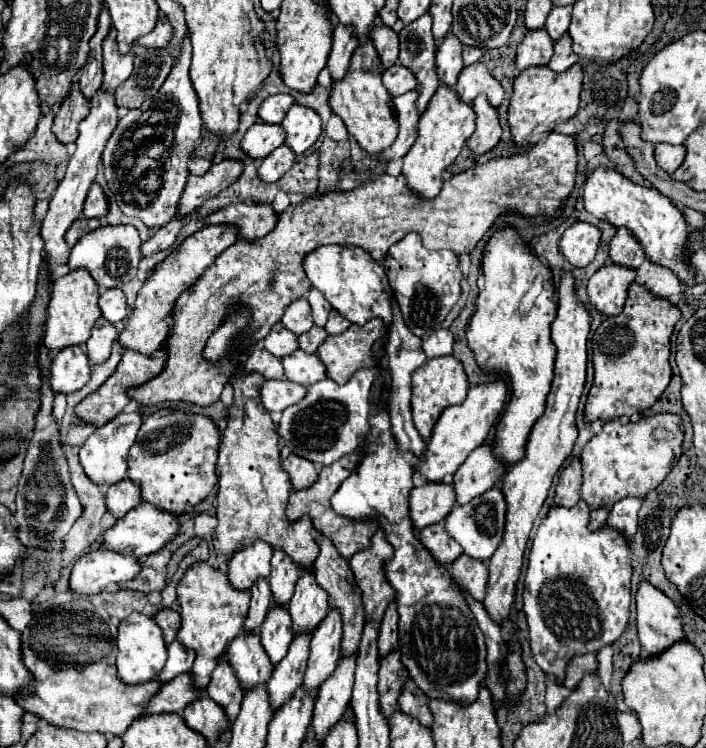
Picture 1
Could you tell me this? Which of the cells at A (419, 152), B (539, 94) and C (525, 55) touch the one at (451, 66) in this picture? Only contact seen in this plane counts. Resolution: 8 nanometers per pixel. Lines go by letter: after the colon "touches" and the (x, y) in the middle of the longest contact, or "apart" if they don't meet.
A: touches (447, 86)
B: apart
C: apart

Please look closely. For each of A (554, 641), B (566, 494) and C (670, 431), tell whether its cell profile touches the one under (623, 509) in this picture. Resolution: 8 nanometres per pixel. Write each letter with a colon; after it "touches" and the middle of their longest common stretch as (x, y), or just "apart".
A: touches (617, 529)
B: apart
C: touches (618, 501)

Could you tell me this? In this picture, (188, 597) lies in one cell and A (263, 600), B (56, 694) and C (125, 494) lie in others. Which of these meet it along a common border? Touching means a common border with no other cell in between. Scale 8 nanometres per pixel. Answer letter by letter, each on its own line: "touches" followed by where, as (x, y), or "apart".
A: touches (247, 610)
B: touches (194, 685)
C: apart

